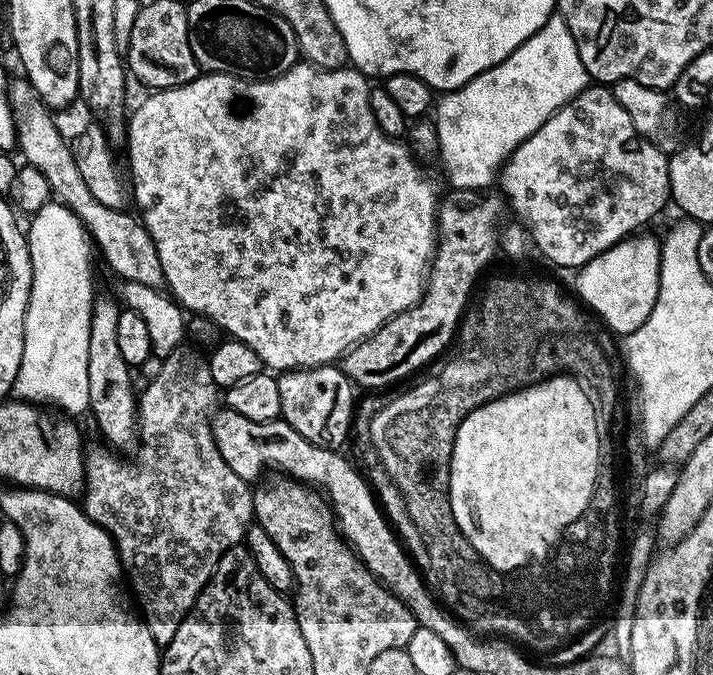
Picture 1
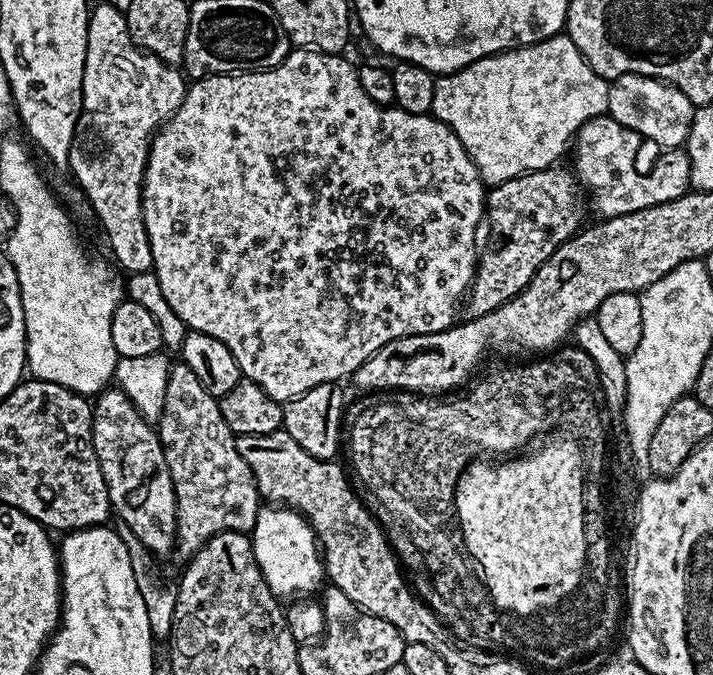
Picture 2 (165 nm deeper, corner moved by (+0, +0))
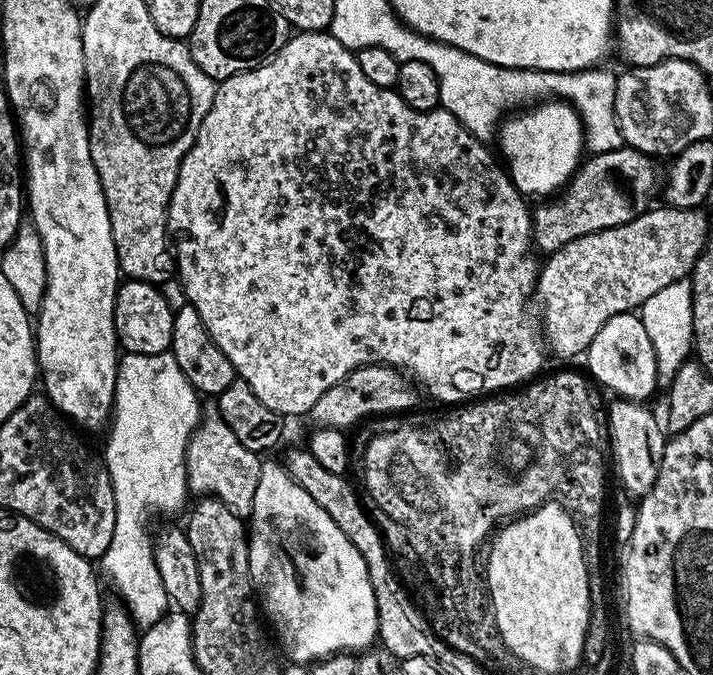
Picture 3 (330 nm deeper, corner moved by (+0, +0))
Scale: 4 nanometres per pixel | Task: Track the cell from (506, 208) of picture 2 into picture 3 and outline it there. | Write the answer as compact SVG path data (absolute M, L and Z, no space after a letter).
M627 146L589 155L562 194L537 203L540 204L537 208L535 205L532 212L535 247L551 254L566 246L566 242L574 242L574 238L622 226L647 212L653 207L655 200L652 199L658 196L662 184L662 172L656 169L656 164L645 152Z

